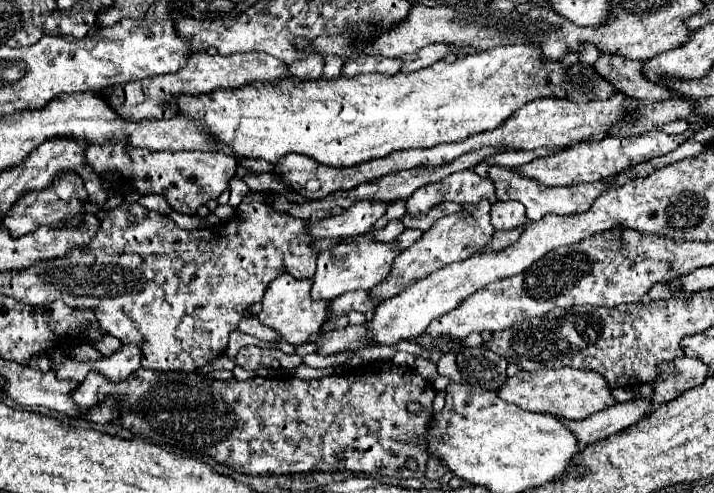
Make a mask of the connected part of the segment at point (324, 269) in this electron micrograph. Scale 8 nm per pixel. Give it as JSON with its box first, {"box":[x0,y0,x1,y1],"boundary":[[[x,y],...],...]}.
{"box":[311,229,423,299],"boundary":[[[405,229],[393,243],[379,243],[373,239],[371,233],[357,235],[357,237],[347,237],[339,245],[319,251],[317,253],[317,273],[313,277],[313,289],[311,297],[313,299],[335,299],[347,291],[357,291],[357,289],[373,289],[383,281],[385,275],[389,275],[393,259],[397,253],[413,245],[423,231],[419,229]]]}

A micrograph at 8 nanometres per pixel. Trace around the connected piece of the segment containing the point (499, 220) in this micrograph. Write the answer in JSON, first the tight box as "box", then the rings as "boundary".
{"box":[491,201,527,231],"boundary":[[[505,201],[505,203],[493,203],[491,207],[491,225],[495,231],[511,231],[517,227],[523,227],[527,223],[525,209],[517,201]]]}

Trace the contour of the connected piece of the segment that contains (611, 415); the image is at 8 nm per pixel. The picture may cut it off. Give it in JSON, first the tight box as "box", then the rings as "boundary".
{"box":[561,399,651,447],"boundary":[[[635,399],[629,403],[617,403],[599,413],[593,413],[591,417],[587,417],[583,421],[561,419],[561,423],[575,435],[577,443],[581,447],[585,447],[589,443],[595,443],[599,439],[605,439],[613,433],[619,433],[619,431],[635,425],[645,415],[649,415],[649,411],[651,411],[649,399]]]}

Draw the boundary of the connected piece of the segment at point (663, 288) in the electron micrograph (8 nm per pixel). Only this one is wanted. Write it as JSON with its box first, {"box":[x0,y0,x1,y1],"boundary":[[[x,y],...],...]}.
{"box":[648,284,675,300],"boundary":[[[655,284],[648,292],[652,300],[668,300],[675,297],[673,289],[668,284]]]}

